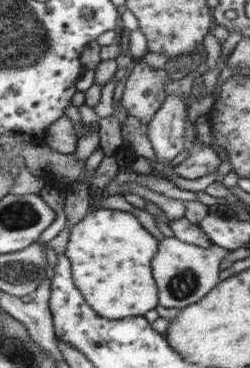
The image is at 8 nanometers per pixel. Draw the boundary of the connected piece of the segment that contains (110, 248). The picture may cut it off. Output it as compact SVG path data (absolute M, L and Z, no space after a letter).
M98 208L86 216L84 221L74 225L72 237L68 239L68 253L74 267L74 281L82 287L86 301L94 307L98 316L108 320L144 316L146 311L156 307L156 287L150 275L150 259L156 253L156 239L136 221L130 212Z

